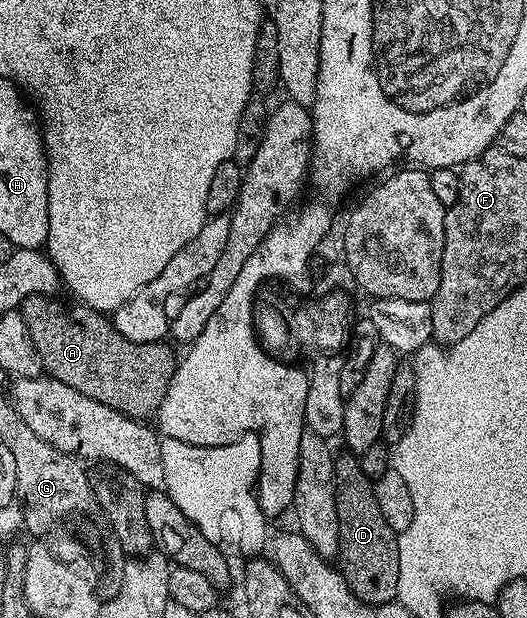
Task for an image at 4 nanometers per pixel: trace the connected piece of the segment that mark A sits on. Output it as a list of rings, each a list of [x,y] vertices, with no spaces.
[[[43,294],[41,296],[29,296],[25,302],[23,302],[20,309],[22,313],[22,318],[24,320],[24,326],[28,328],[28,338],[32,340],[32,346],[36,350],[36,354],[40,358],[43,369],[51,377],[59,379],[60,382],[66,383],[68,386],[74,390],[78,390],[80,394],[87,395],[90,399],[95,399],[96,402],[103,403],[104,406],[112,407],[118,412],[122,412],[125,416],[131,416],[135,420],[142,422],[145,421],[150,416],[153,417],[157,413],[160,402],[164,402],[164,394],[168,394],[168,386],[172,382],[172,374],[176,367],[176,355],[169,348],[171,345],[166,342],[159,342],[153,344],[152,342],[132,342],[128,338],[124,338],[124,334],[120,334],[120,330],[116,330],[116,326],[109,319],[103,318],[99,313],[95,312],[93,308],[88,308],[85,306],[77,306],[78,308],[65,308],[60,301],[54,300],[53,295]]]

